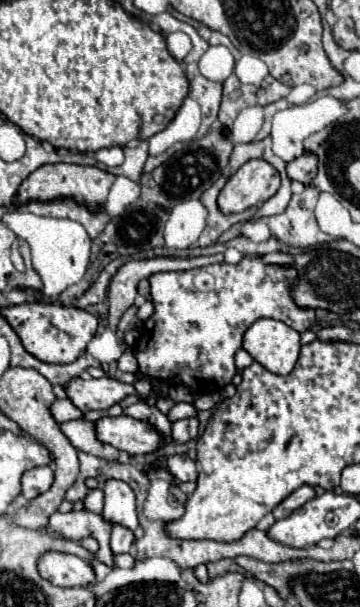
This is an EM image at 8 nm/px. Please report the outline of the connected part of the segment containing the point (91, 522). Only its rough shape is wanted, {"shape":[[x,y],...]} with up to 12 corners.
{"shape":[[54,512],[48,532],[66,540],[94,536],[100,544],[100,562],[114,566],[108,534],[112,524],[86,512]]}

